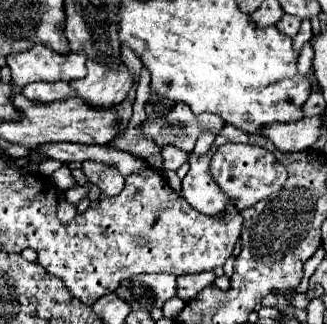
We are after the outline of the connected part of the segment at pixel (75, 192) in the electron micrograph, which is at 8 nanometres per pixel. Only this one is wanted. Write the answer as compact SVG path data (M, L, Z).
M78 185L78 187L72 187L72 189L66 191L66 201L72 203L72 205L78 205L86 195L88 195L88 187L86 185L84 187Z

